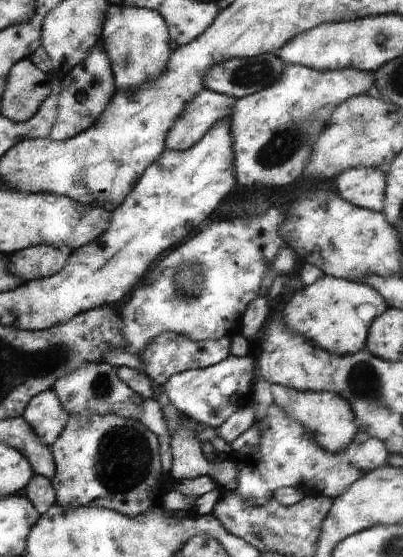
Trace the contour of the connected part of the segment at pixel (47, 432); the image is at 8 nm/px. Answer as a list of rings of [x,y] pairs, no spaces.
[[[51,389],[41,392],[41,397],[29,405],[29,413],[25,413],[24,418],[51,447],[61,435],[61,430],[65,429],[67,417],[68,412],[63,409],[56,393]]]

